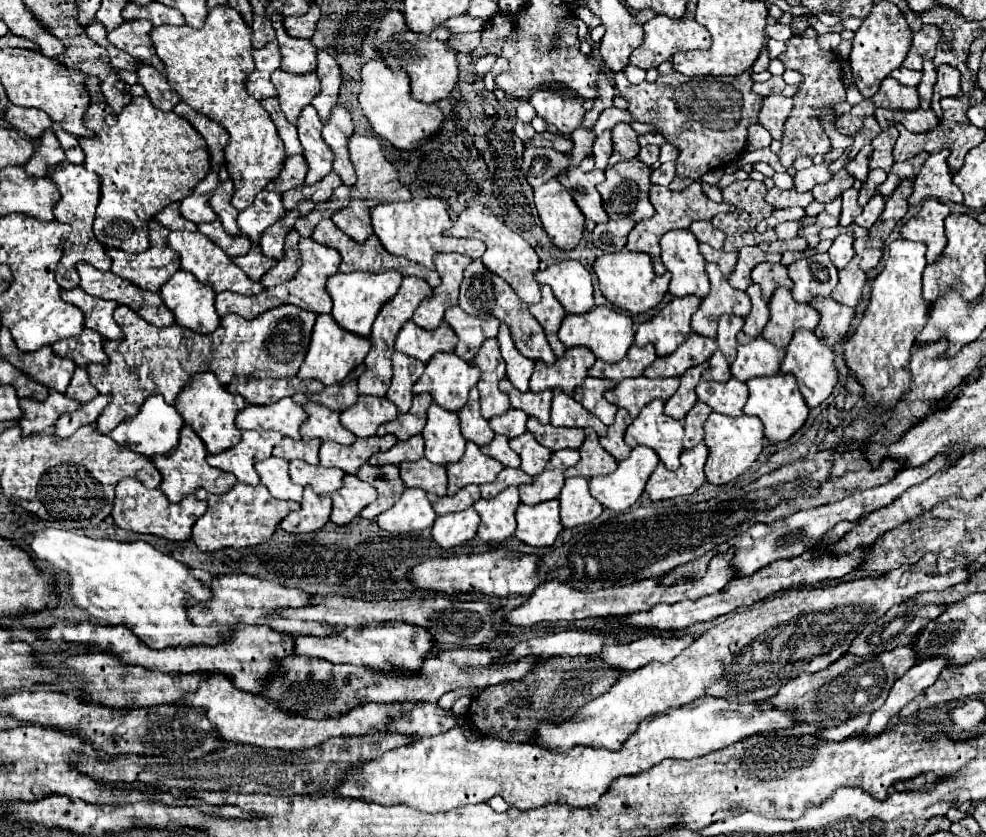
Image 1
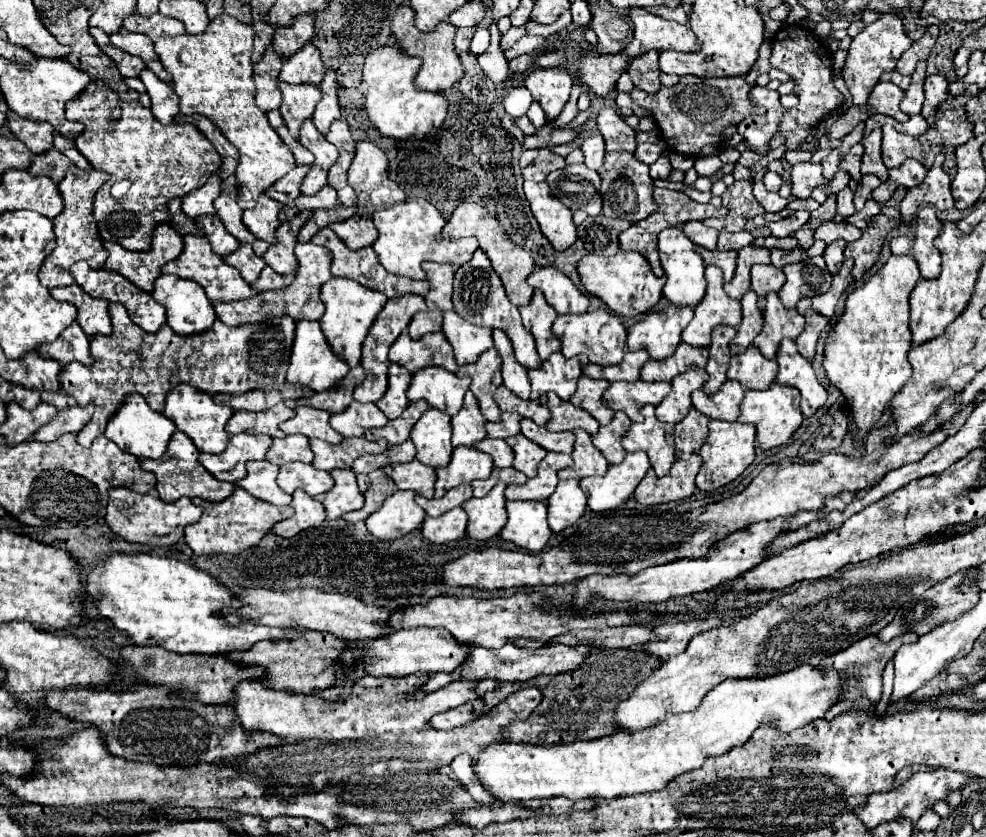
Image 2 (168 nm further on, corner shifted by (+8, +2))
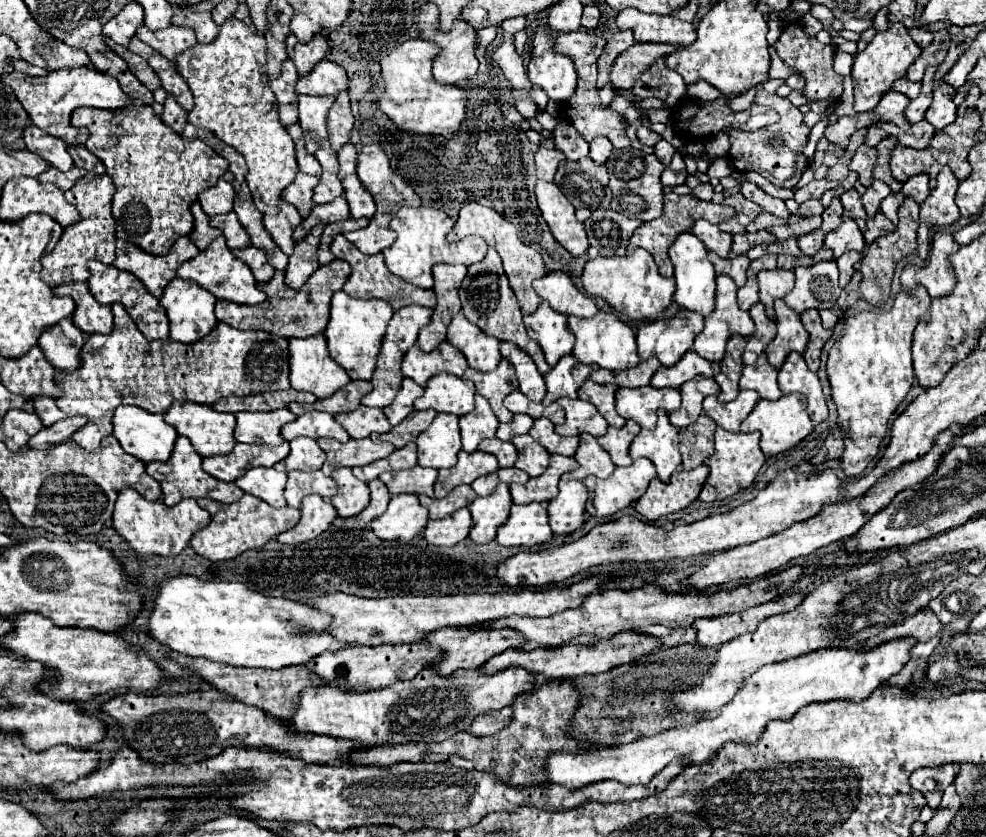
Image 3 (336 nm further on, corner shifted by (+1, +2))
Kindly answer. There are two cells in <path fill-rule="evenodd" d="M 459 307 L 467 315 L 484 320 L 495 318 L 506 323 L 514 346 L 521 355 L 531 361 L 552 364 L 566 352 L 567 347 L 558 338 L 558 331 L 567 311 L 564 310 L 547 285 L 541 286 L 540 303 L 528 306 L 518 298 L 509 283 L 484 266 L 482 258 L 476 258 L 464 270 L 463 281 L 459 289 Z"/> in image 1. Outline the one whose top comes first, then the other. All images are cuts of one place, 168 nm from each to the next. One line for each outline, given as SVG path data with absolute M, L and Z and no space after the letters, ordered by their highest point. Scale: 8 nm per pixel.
M482 258L473 259L472 263L464 270L463 281L459 289L459 307L467 315L484 320L495 318L506 323L514 341L514 346L520 351L521 355L531 359L531 361L544 362L544 364L552 364L556 361L557 357L546 340L543 327L531 315L529 306L518 298L509 283L506 283L502 277L493 274L484 266Z
M541 286L541 301L538 304L529 305L529 310L534 319L543 327L546 340L554 355L559 358L566 352L566 346L558 338L558 331L567 314L562 304L554 297L552 290L547 286Z

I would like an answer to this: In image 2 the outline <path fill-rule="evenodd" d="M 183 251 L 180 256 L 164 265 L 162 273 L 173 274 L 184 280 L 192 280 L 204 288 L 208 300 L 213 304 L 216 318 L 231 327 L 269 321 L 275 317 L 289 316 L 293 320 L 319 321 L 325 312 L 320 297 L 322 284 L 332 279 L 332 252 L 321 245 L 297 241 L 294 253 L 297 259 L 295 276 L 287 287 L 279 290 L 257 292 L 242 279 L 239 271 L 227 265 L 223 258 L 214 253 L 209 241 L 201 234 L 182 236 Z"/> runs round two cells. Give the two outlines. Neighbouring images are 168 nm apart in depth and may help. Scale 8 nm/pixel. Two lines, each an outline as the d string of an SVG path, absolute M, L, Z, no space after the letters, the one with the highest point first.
M201 234L182 236L183 251L180 256L164 265L162 273L173 274L173 276L182 277L184 280L192 280L204 288L208 300L213 303L216 301L235 301L247 299L257 292L252 289L251 284L242 279L239 271L231 265L227 265L223 258L214 253L209 241Z
M297 241L294 253L296 254L297 268L290 285L279 290L256 292L254 296L247 297L247 299L216 301L213 303L216 318L231 327L269 321L282 316L292 317L296 321L319 321L325 312L325 305L320 297L322 284L332 279L333 276L331 273L332 252L321 245L315 245L315 243Z

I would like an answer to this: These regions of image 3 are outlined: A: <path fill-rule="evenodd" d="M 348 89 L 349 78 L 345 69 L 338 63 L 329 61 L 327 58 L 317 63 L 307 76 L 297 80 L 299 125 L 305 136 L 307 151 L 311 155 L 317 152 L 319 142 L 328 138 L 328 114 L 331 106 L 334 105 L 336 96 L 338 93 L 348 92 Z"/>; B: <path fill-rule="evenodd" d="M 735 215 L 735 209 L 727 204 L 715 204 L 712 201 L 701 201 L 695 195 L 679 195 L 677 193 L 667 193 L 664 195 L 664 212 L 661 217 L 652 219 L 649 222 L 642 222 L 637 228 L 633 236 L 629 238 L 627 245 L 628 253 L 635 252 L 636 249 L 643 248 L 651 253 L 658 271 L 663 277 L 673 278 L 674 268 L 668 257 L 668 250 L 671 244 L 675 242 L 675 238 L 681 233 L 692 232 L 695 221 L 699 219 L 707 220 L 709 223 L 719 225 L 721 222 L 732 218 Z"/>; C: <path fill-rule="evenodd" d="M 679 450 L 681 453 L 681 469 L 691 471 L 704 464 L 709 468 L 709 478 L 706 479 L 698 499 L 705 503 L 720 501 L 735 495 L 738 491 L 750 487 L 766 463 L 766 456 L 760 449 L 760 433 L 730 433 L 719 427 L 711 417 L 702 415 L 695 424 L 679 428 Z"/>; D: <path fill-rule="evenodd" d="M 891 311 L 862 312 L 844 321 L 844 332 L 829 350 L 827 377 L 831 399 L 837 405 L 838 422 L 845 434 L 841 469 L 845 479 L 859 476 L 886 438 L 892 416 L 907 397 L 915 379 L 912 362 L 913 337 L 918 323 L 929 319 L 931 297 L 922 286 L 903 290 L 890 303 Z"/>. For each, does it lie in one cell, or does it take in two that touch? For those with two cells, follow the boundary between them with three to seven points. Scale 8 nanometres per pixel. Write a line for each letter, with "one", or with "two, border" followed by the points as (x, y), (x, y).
A: two, border (298, 94), (317, 95), (335, 96)
B: one
C: two, border (717, 425), (713, 436), (714, 450), (704, 463)
D: one

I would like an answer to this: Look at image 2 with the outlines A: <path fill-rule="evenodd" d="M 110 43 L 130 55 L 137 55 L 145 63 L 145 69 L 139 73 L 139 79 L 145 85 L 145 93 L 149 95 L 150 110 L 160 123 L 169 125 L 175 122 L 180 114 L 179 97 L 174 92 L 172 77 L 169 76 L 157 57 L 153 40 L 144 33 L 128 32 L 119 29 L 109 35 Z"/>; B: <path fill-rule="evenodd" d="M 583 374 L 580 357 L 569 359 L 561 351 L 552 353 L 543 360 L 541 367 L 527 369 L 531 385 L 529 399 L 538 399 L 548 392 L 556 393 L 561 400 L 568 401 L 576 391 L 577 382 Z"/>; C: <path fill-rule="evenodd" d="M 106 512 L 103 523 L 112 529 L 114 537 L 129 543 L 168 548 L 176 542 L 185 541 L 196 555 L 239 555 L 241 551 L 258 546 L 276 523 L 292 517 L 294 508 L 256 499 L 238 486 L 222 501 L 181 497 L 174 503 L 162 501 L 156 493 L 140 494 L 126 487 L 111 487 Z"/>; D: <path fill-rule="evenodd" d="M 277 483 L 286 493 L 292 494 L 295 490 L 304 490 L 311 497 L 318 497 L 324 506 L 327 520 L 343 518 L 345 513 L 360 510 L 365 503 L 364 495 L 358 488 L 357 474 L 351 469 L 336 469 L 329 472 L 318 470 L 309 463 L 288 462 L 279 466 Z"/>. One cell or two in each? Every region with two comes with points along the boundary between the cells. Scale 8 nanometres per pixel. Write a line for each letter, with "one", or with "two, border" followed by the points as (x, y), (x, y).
A: two, border (145, 68), (149, 68), (161, 80), (171, 84)
B: one
C: two, border (192, 499), (202, 511), (196, 522), (191, 522), (184, 528), (182, 540)
D: two, border (330, 472), (329, 475), (334, 482), (332, 486), (317, 496)

